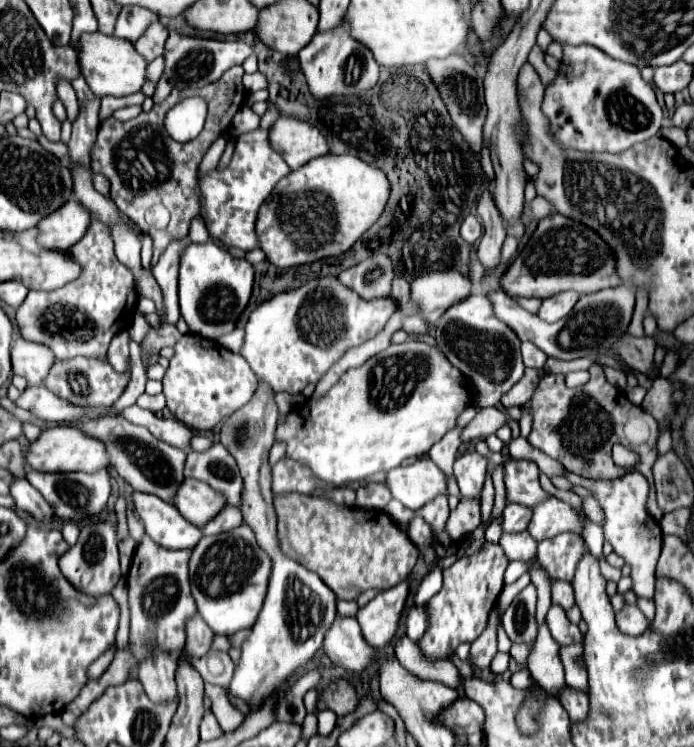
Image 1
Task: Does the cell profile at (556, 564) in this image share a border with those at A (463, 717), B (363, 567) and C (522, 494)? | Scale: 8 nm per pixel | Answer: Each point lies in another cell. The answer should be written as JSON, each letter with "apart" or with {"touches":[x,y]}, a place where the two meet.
{"A":"apart","B":"apart","C":"apart"}

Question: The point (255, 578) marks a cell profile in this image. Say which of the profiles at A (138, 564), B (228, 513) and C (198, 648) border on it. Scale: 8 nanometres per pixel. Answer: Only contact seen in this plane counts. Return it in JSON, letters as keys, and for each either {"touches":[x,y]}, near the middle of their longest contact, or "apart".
{"A":{"touches":[190,582]},"B":{"touches":[225,531]},"C":{"touches":[206,623]}}

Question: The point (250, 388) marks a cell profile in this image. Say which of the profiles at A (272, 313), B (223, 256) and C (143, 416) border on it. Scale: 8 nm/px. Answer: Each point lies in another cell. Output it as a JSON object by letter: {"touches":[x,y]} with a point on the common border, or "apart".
{"A":{"touches":[249,367]},"B":{"touches":[203,335]},"C":{"touches":[183,422]}}

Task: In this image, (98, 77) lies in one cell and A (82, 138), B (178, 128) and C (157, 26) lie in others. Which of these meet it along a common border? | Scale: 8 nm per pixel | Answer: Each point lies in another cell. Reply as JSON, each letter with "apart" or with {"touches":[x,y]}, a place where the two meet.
{"A":{"touches":[89,85]},"B":"apart","C":{"touches":[139,52]}}

